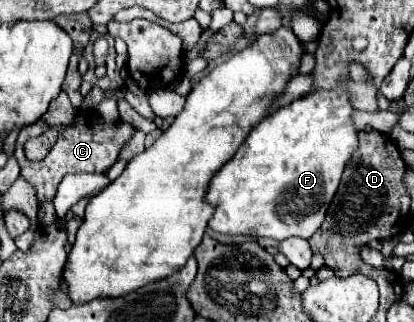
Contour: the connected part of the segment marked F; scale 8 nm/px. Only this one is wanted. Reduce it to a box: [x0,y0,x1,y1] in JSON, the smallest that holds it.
[205,90,357,240]

